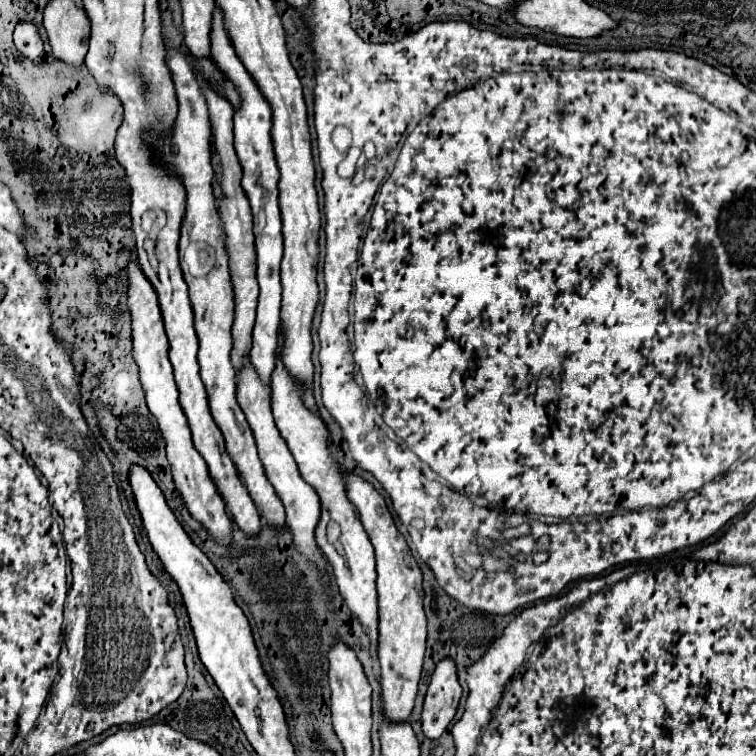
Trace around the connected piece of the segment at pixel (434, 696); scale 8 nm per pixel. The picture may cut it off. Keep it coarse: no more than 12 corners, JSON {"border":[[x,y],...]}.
{"border":[[451,657],[437,663],[423,703],[423,733],[439,739],[461,685]]}

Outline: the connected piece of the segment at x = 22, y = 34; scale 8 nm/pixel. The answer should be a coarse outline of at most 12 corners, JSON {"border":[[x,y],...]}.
{"border":[[33,23],[15,27],[15,47],[27,59],[43,53],[43,41]]}

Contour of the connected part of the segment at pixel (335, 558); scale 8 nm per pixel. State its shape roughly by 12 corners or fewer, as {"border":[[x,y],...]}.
{"border":[[277,359],[273,417],[321,497],[317,545],[377,655],[373,545],[327,431]]}

